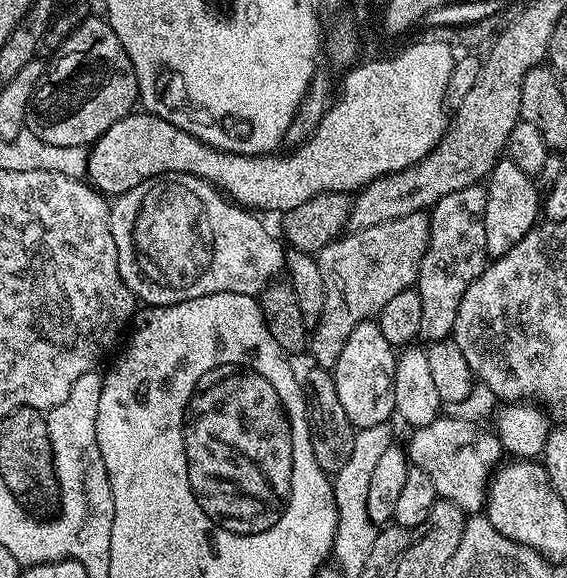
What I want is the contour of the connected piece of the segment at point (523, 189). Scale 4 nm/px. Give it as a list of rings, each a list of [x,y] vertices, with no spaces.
[[[503,158],[490,171],[484,206],[484,246],[486,255],[497,258],[508,254],[524,234],[528,234],[540,220],[540,193],[535,177],[530,176],[516,162]]]

